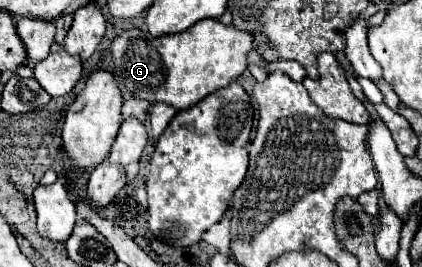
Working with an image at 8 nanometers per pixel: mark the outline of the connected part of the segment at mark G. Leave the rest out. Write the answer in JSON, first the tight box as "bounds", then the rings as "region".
{"bounds":[112,20,254,110],"region":[[[200,20],[186,32],[160,38],[134,28],[112,42],[114,76],[124,100],[136,96],[148,102],[166,102],[176,110],[186,110],[242,76],[248,66],[248,52],[254,50],[252,44],[252,34],[238,32],[232,24],[226,26],[220,20]]]}

